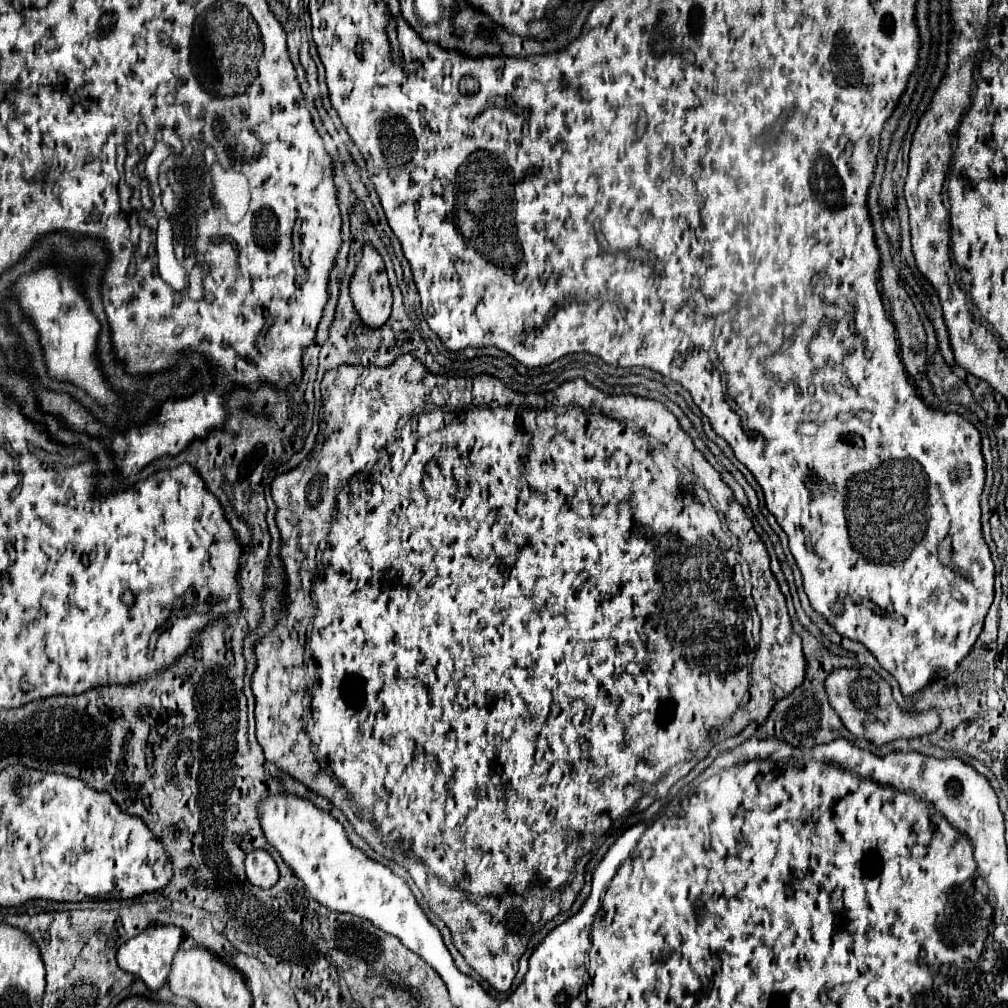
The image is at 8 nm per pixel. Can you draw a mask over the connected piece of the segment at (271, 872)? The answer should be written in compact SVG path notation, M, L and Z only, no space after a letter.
M255 849L247 855L245 871L247 871L247 879L255 887L269 889L279 881L279 867L265 849Z

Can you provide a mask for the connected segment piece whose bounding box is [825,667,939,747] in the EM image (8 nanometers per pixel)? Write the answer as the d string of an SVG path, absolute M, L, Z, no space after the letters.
M839 667L831 671L825 680L825 689L831 699L831 705L835 707L835 711L839 711L845 727L849 727L849 731L855 737L865 737L873 741L877 747L903 737L929 735L939 727L937 709L929 709L921 713L903 711L891 695L891 685L871 667L861 667L861 669Z

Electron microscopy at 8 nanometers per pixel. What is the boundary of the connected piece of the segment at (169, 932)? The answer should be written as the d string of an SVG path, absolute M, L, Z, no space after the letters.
M151 925L117 949L117 963L123 971L139 977L151 991L159 991L163 987L163 983L167 981L173 955L177 953L181 941L183 941L183 931L179 931L179 927Z

